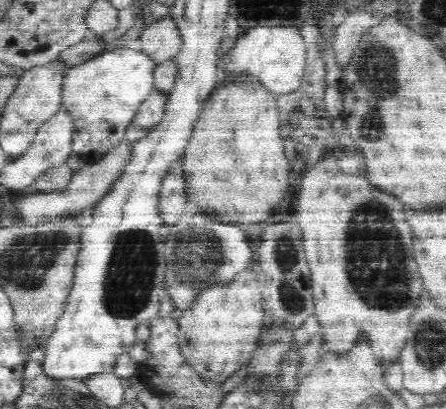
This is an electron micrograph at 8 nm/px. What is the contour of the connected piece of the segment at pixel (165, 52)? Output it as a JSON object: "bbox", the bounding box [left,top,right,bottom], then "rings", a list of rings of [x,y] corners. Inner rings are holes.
{"bbox":[137,18,180,66],"rings":[[[172,18],[144,26],[137,40],[140,42],[139,51],[145,54],[154,66],[176,57],[180,51],[180,35]]]}

